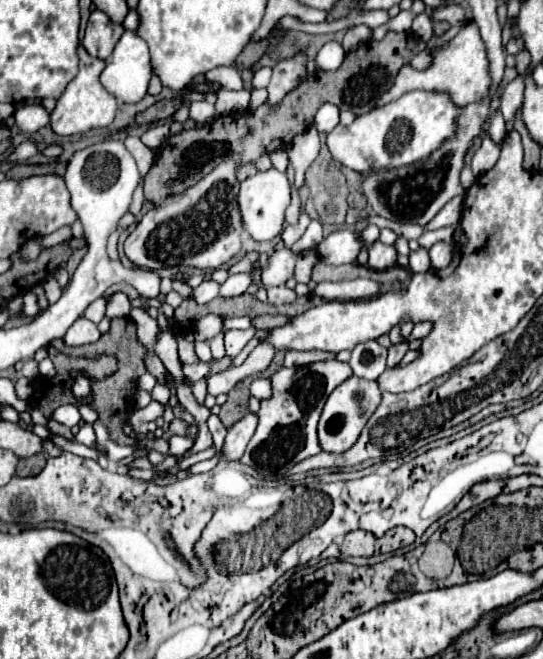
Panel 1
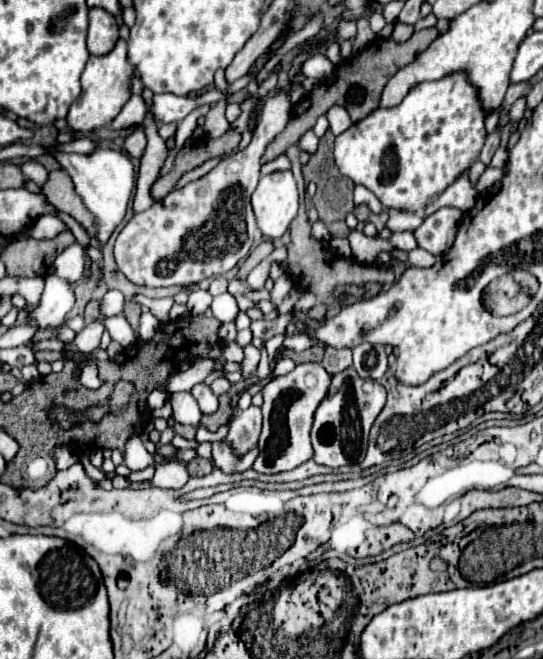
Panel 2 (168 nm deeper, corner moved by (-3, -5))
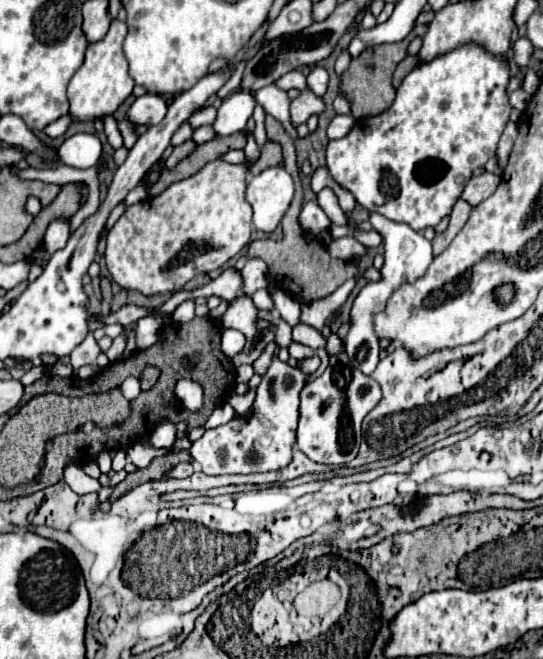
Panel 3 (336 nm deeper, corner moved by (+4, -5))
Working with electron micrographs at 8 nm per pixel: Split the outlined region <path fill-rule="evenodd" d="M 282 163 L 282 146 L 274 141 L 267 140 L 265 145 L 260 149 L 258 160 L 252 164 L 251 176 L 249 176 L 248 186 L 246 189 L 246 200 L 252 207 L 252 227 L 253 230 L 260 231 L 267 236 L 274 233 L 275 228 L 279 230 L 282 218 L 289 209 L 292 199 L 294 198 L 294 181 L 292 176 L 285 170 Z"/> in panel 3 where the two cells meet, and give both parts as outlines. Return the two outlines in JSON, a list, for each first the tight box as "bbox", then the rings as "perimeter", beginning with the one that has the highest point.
[{"bbox":[251,140,282,176],"perimeter":[[[267,140],[260,149],[258,160],[252,164],[251,176],[261,174],[266,168],[280,166],[282,163],[282,146],[274,141]]]},{"bbox":[246,165,294,236],"perimeter":[[[283,165],[266,168],[257,176],[249,176],[246,200],[252,207],[253,230],[260,231],[267,236],[273,235],[274,233],[271,232],[275,228],[279,230],[282,218],[289,209],[293,198],[294,181]]]}]

